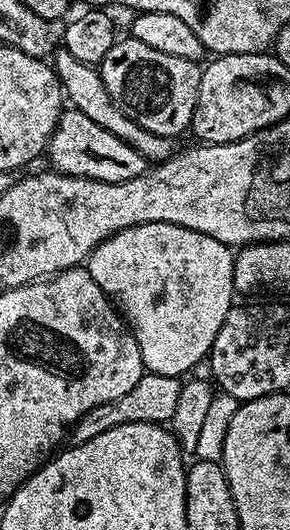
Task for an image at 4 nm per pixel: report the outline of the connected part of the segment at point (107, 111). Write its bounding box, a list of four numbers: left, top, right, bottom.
[50,48,170,164]

